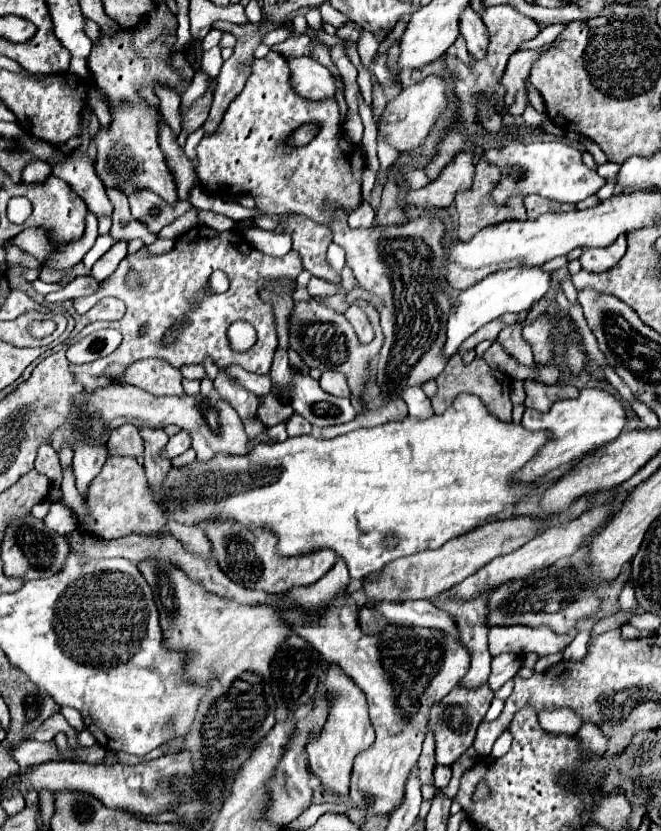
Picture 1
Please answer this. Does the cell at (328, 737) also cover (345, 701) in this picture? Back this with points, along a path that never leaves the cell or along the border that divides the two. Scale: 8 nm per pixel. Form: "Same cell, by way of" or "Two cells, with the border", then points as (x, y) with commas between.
Same cell, by way of (346, 723)

